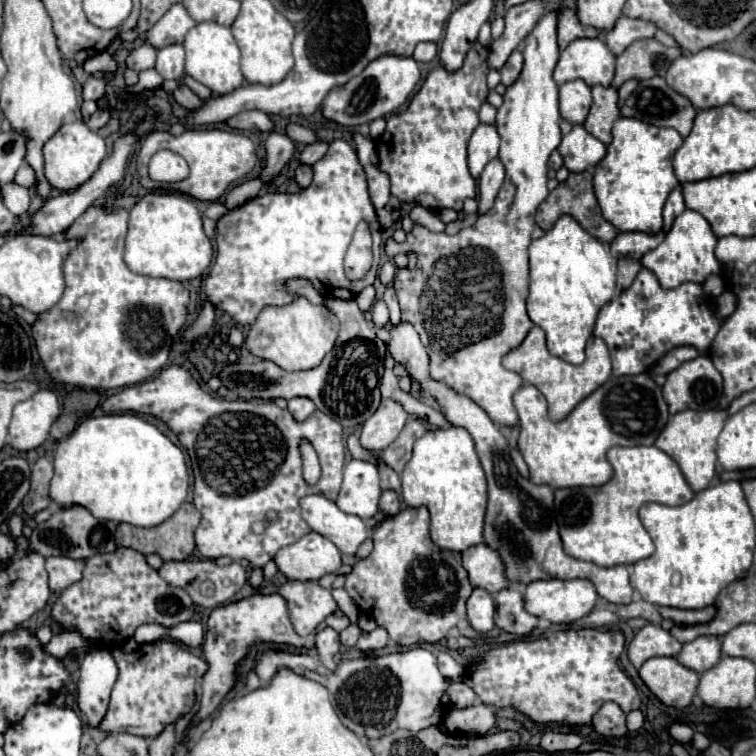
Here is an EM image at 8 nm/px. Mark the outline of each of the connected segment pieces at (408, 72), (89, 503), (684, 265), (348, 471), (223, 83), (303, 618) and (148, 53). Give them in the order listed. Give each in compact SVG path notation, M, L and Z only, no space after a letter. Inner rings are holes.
M392 54L378 56L364 68L360 76L354 76L346 84L330 90L330 94L322 102L322 116L342 126L368 124L376 118L384 118L396 112L408 100L418 80L420 80L420 68L412 56L392 56Z
M136 414L86 418L54 452L50 498L58 508L84 506L98 520L152 528L180 508L188 491L189 469L184 452L154 424Z
M686 208L680 216L676 216L664 242L658 248L654 248L652 252L646 252L640 262L646 270L650 270L658 278L660 286L666 290L678 288L684 282L702 284L706 280L706 276L720 274L720 270L722 270L720 262L714 258L716 242L718 242L718 238L712 234L706 218L702 214Z
M350 460L344 468L344 482L336 500L338 508L362 520L378 512L380 478L378 468L364 460Z
M218 22L196 24L184 38L184 48L186 48L186 74L208 86L216 96L228 94L244 84L244 76L240 70L240 50L230 28Z
M286 582L278 592L288 600L290 616L300 636L308 636L324 618L338 610L330 590L318 586L318 582Z
M148 42L136 46L126 58L126 66L136 72L150 70L150 68L154 68L154 64L156 64L156 48Z

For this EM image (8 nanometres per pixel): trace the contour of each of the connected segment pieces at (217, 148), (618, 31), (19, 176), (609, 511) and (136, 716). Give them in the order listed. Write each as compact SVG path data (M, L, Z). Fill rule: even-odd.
M218 128L186 130L180 136L172 136L170 132L150 132L146 136L146 140L142 142L142 146L140 146L136 166L138 166L138 174L140 174L140 184L144 188L166 188L166 190L188 194L196 200L214 202L228 190L228 186L232 182L248 176L254 170L254 166L256 166L256 148L250 142L249 137L241 130L218 130ZM164 148L180 154L188 162L190 176L186 180L176 182L176 184L150 180L148 160L150 160L150 156L154 156L154 152L164 150Z
M620 16L620 20L616 22L616 26L604 36L604 40L606 40L608 48L612 50L612 54L620 56L634 40L652 38L654 32L656 32L656 26L652 22Z
M24 164L24 166L22 166L18 172L16 172L14 182L16 182L16 184L20 184L20 186L24 186L24 188L30 188L30 186L34 186L36 176L34 176L32 168L28 168L28 164Z
M614 446L608 450L608 462L614 466L614 476L604 486L596 488L564 488L556 490L556 520L564 552L588 560L598 566L634 564L654 552L654 542L638 520L638 508L644 502L682 506L692 500L694 492L684 480L678 464L656 446Z
M162 638L140 644L134 652L114 650L118 680L112 690L102 732L128 732L142 738L156 738L166 726L188 714L196 702L196 682L208 672L208 662L182 644Z

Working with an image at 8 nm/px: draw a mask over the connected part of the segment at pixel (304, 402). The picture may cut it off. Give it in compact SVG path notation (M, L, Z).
M296 398L296 400L288 402L288 410L290 410L290 414L294 416L296 422L304 422L304 420L308 420L312 416L316 406L308 398Z

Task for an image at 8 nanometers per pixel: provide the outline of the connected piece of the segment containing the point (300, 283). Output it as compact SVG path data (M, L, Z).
M290 280L288 282L288 290L292 294L296 294L296 296L308 298L312 304L322 304L324 302L320 292L316 292L316 288L312 288L312 284L308 284L308 280Z

